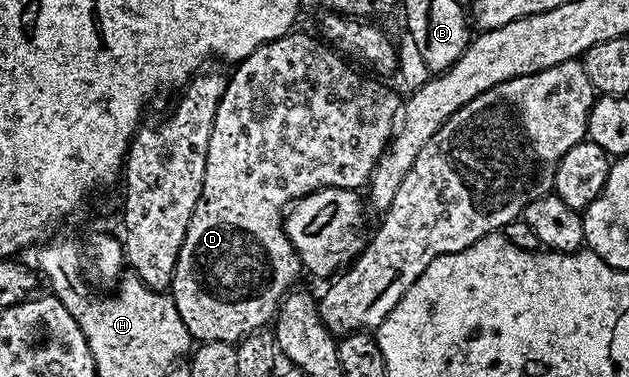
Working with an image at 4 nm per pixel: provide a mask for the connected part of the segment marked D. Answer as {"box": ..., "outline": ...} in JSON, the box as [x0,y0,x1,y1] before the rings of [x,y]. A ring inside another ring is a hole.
{"box":[169,32,401,344],"outline":[[[292,32],[290,34],[286,34],[285,36],[281,36],[277,40],[273,40],[272,42],[264,42],[261,48],[257,48],[251,53],[248,58],[243,59],[242,62],[238,63],[234,67],[235,71],[230,71],[229,79],[227,82],[227,88],[223,93],[221,98],[221,104],[217,106],[217,116],[213,120],[213,136],[209,138],[209,152],[206,156],[206,164],[205,164],[205,184],[201,188],[201,196],[197,200],[197,208],[193,208],[193,216],[189,220],[189,228],[185,232],[185,240],[181,244],[181,252],[179,253],[179,259],[177,260],[177,264],[175,265],[175,279],[171,281],[171,288],[169,291],[170,297],[175,300],[175,307],[177,308],[177,312],[181,316],[181,320],[185,324],[185,328],[187,331],[191,333],[192,339],[196,343],[202,344],[204,342],[230,342],[232,344],[238,344],[243,341],[244,338],[249,334],[255,333],[256,330],[262,330],[264,327],[268,325],[274,319],[275,315],[279,313],[279,303],[283,301],[284,298],[287,297],[289,291],[296,285],[295,282],[299,278],[299,270],[301,274],[301,263],[299,261],[299,254],[293,248],[293,244],[289,240],[289,236],[287,235],[287,227],[285,225],[285,211],[292,204],[299,201],[304,195],[307,194],[315,194],[319,190],[324,190],[325,188],[329,188],[332,186],[333,188],[341,188],[342,190],[354,190],[358,191],[360,189],[359,186],[366,187],[368,183],[370,183],[371,175],[375,173],[375,167],[379,165],[393,135],[397,130],[397,119],[401,114],[401,98],[399,102],[399,98],[394,94],[393,91],[390,90],[387,86],[382,86],[379,81],[374,77],[366,78],[363,74],[358,74],[357,71],[354,70],[356,67],[352,65],[350,61],[344,55],[336,52],[330,45],[324,44],[318,37],[310,38],[307,34],[298,34],[298,32]]]}

